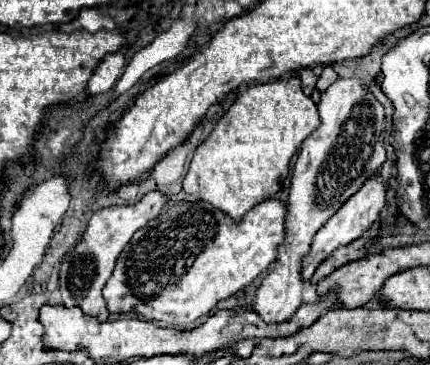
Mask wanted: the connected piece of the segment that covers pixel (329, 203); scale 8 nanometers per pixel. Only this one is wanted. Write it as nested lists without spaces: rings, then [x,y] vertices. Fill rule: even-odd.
[[[337,79],[321,95],[319,121],[319,127],[303,141],[293,167],[285,217],[285,241],[277,251],[277,263],[261,281],[261,287],[257,287],[251,305],[265,323],[289,321],[303,305],[301,259],[309,253],[313,235],[351,195],[361,189],[369,177],[379,173],[379,167],[385,161],[383,113],[379,113],[379,101],[361,85],[359,79]]]

